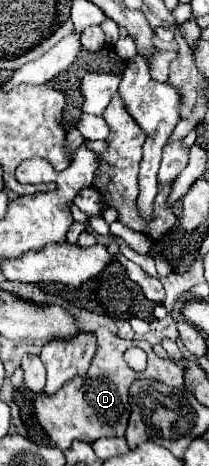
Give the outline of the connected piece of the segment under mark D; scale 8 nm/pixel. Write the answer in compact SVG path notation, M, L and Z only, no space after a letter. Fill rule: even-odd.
M107 328L95 330L97 338L97 352L95 358L91 360L91 366L85 376L75 376L71 384L65 384L61 390L57 390L55 396L37 396L35 398L35 414L43 430L49 434L49 438L61 448L67 450L73 440L81 440L87 444L93 444L99 438L109 438L109 436L123 436L127 430L129 422L129 388L135 380L147 378L147 380L157 380L163 382L171 388L179 388L179 392L185 392L183 384L183 370L171 362L155 356L151 350L151 344L145 340L123 340L109 332ZM131 346L139 346L147 352L147 370L145 372L135 372L131 370L125 360L123 352Z

